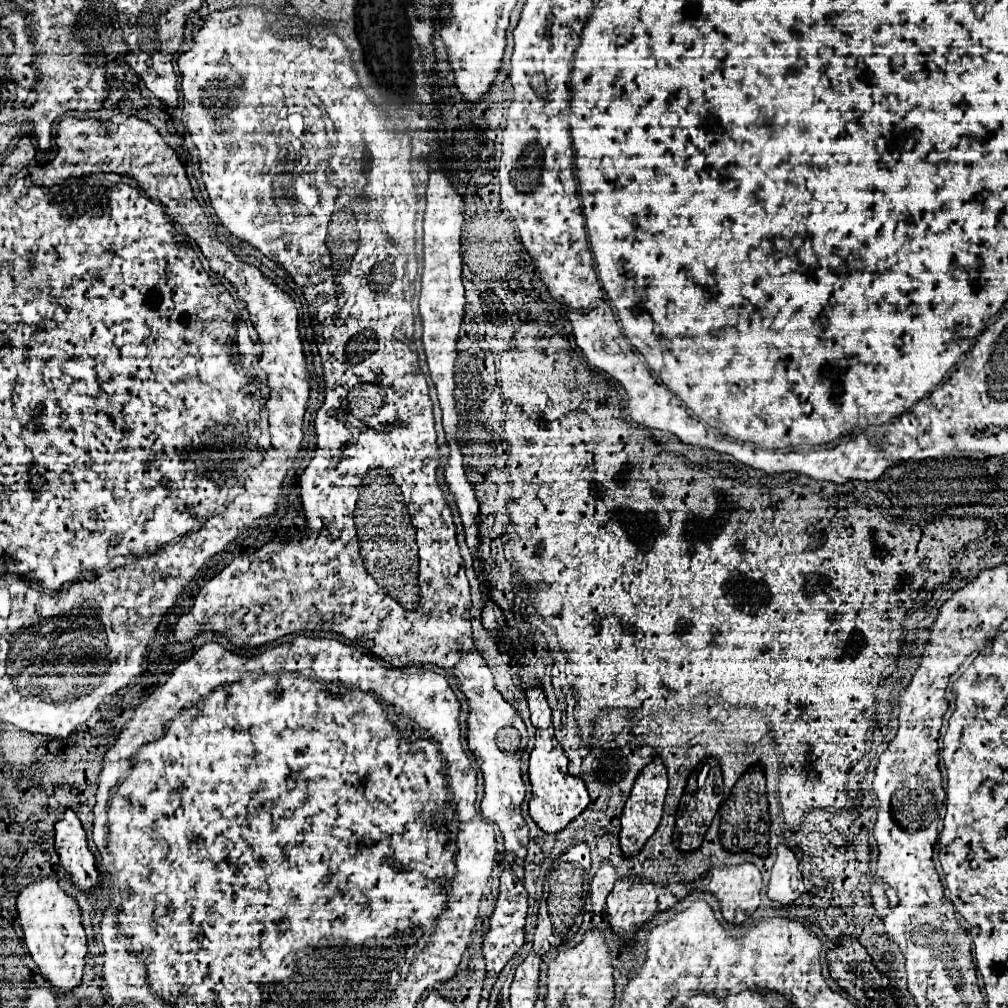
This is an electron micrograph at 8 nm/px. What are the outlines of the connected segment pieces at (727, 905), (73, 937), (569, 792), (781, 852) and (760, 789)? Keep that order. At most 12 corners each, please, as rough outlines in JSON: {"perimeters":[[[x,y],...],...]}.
{"perimeters":[[[750,864],[712,870],[728,922],[742,924],[760,906],[762,874]],[[58,878],[22,886],[24,942],[58,992],[82,980],[86,934]],[[526,688],[536,744],[530,816],[558,832],[588,806],[584,780],[556,750],[552,710]],[[778,844],[768,898],[788,906],[804,892],[798,858]],[[754,764],[720,806],[730,852],[770,854],[764,770]]]}

